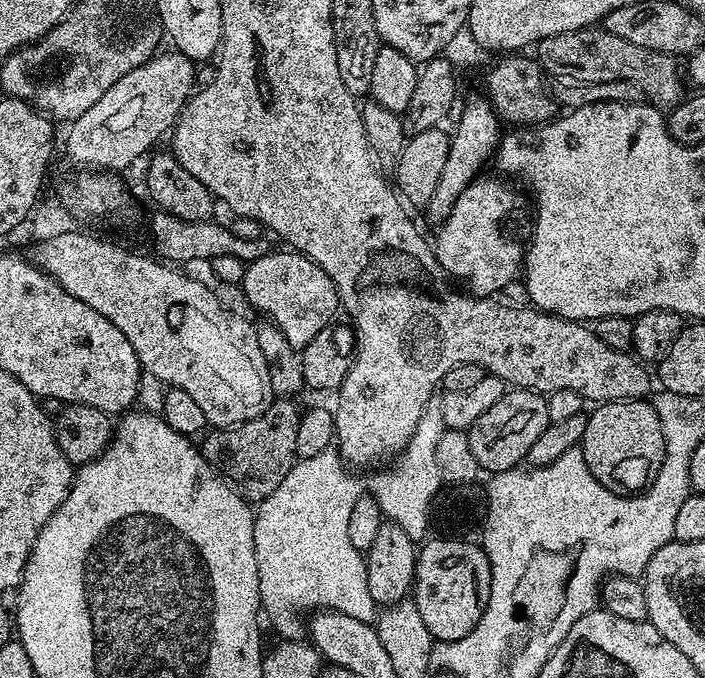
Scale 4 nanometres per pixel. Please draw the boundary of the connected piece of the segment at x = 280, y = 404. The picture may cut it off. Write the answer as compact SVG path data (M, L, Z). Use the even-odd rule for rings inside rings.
M288 398L273 399L257 420L231 430L216 430L211 433L213 436L203 437L204 461L249 502L259 502L274 494L297 459L295 439L302 412L292 404L295 403Z

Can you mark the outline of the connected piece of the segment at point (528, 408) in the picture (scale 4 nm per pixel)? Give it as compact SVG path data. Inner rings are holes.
M505 391L504 397L494 402L494 406L490 406L490 410L486 410L486 414L482 414L482 418L467 429L470 453L477 460L478 468L488 471L488 474L511 472L519 465L516 464L519 460L521 463L527 457L530 446L534 446L538 434L542 434L549 423L543 395L538 392Z

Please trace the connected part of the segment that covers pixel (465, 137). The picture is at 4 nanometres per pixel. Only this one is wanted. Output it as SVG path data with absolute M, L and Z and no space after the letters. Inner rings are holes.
M487 99L472 100L460 112L460 121L456 124L456 136L451 137L448 146L446 166L442 170L442 178L438 178L438 190L430 198L426 213L435 222L443 222L455 206L456 201L468 191L470 185L481 175L480 167L493 159L494 153L502 139L502 121L496 115Z

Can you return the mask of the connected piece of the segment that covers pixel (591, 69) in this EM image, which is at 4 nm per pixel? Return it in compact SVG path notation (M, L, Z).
M593 26L574 30L566 34L554 34L542 39L534 48L534 58L542 72L556 80L569 80L572 84L623 84L629 89L641 92L643 99L652 107L671 110L685 95L680 85L682 72L676 69L677 57L667 56L665 52L651 52L640 46L630 46L622 42L615 31L603 32L603 27Z

